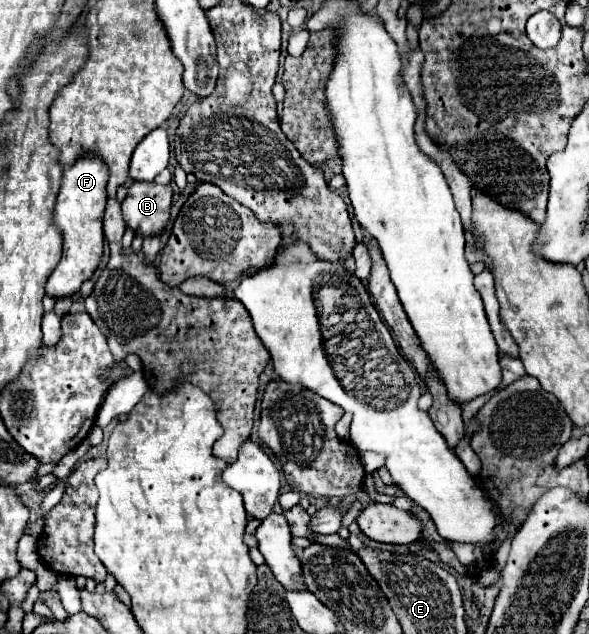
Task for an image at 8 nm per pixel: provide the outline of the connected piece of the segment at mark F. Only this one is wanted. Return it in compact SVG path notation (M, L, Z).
M81 155L71 167L63 171L61 191L55 205L55 223L63 231L63 257L49 275L47 295L59 299L81 289L83 281L91 279L103 255L103 213L107 207L107 179L109 169L97 155Z

